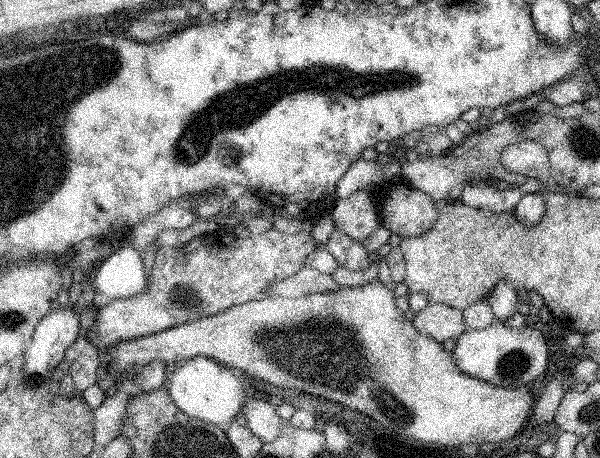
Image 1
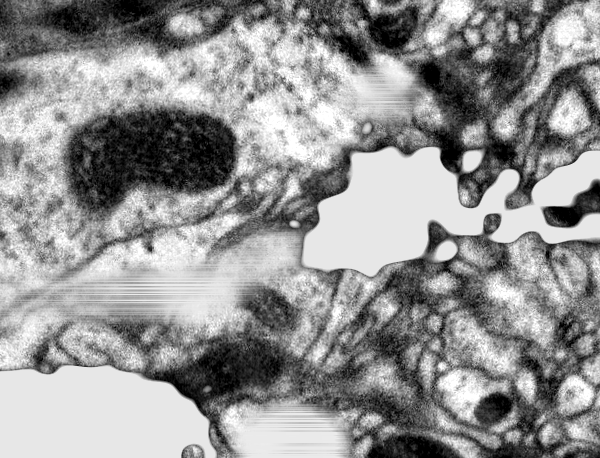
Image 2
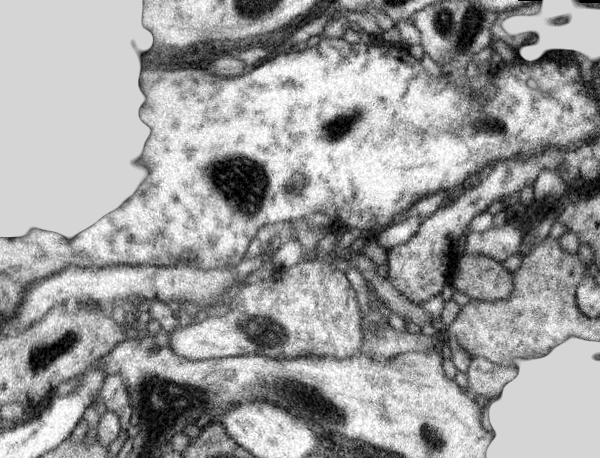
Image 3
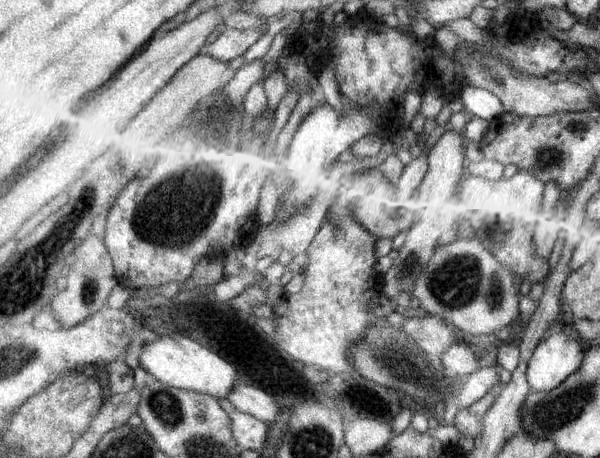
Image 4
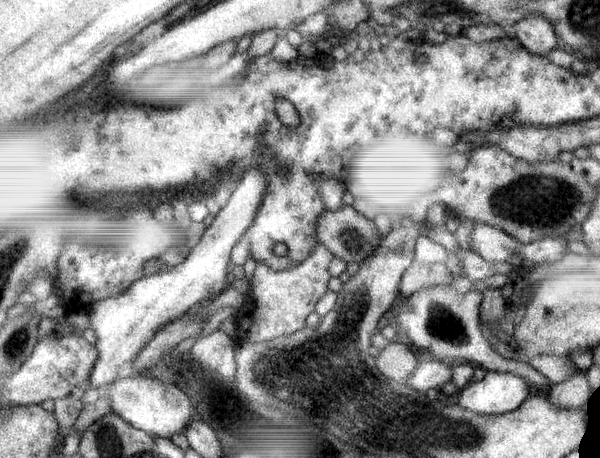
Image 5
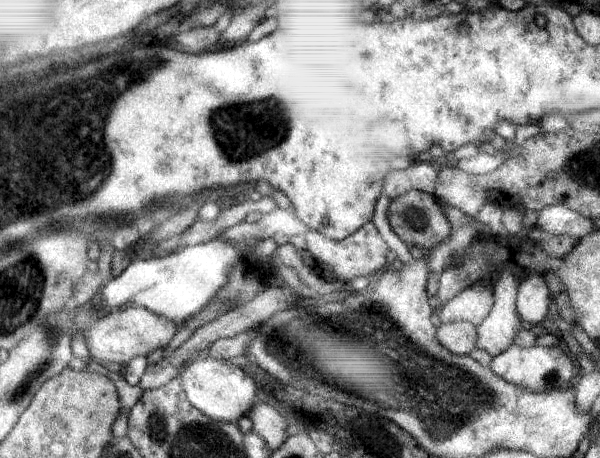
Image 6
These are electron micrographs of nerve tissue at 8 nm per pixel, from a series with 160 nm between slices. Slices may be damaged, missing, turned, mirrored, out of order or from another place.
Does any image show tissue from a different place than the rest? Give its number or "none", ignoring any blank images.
none

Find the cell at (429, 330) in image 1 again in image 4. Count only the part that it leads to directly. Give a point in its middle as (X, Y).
(435, 334)

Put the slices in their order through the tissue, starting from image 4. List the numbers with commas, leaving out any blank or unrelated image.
4, 5, 6, 1, 3, 2

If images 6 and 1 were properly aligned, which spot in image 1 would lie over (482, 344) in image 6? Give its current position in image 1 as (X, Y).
(456, 326)

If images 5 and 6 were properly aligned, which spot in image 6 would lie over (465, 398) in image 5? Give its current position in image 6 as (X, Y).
(514, 370)

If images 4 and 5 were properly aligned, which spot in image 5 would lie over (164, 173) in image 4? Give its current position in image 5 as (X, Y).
(109, 204)

